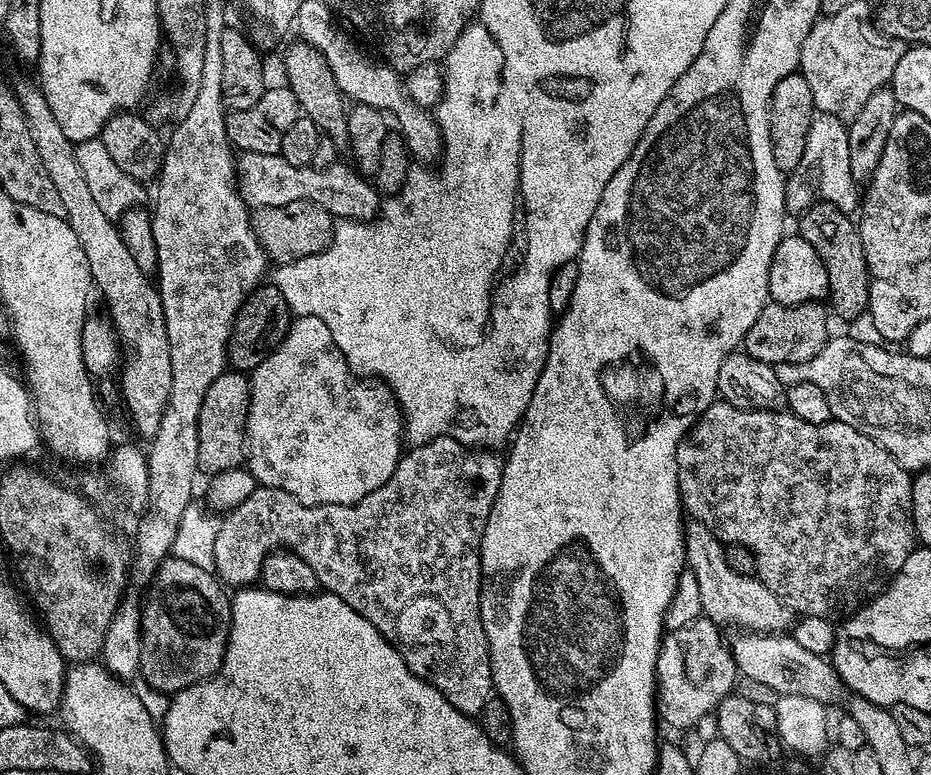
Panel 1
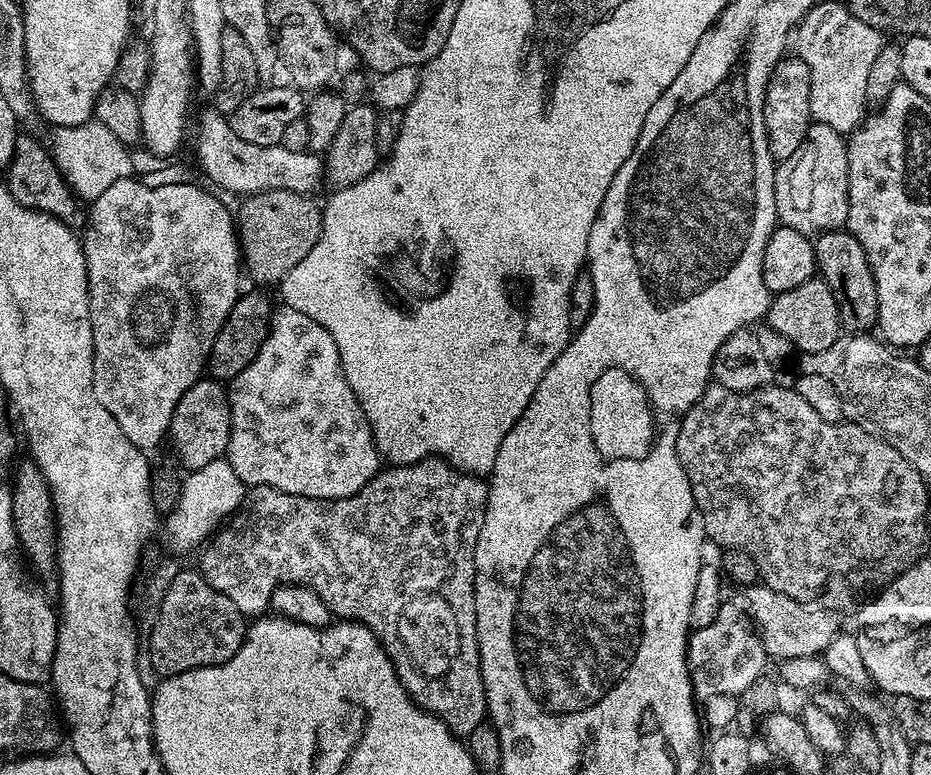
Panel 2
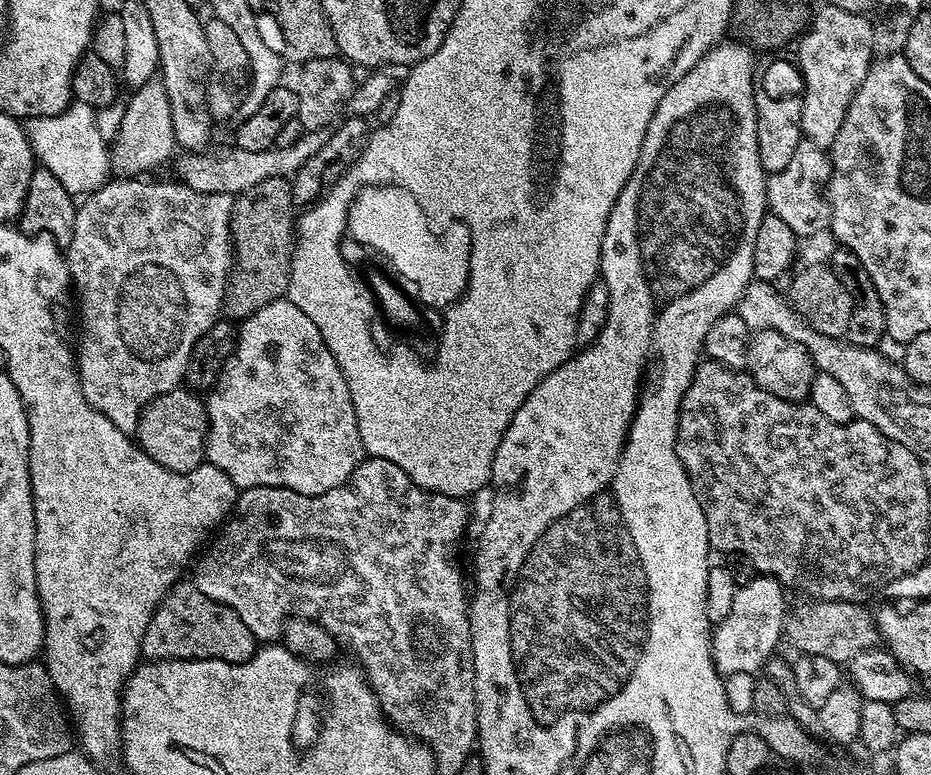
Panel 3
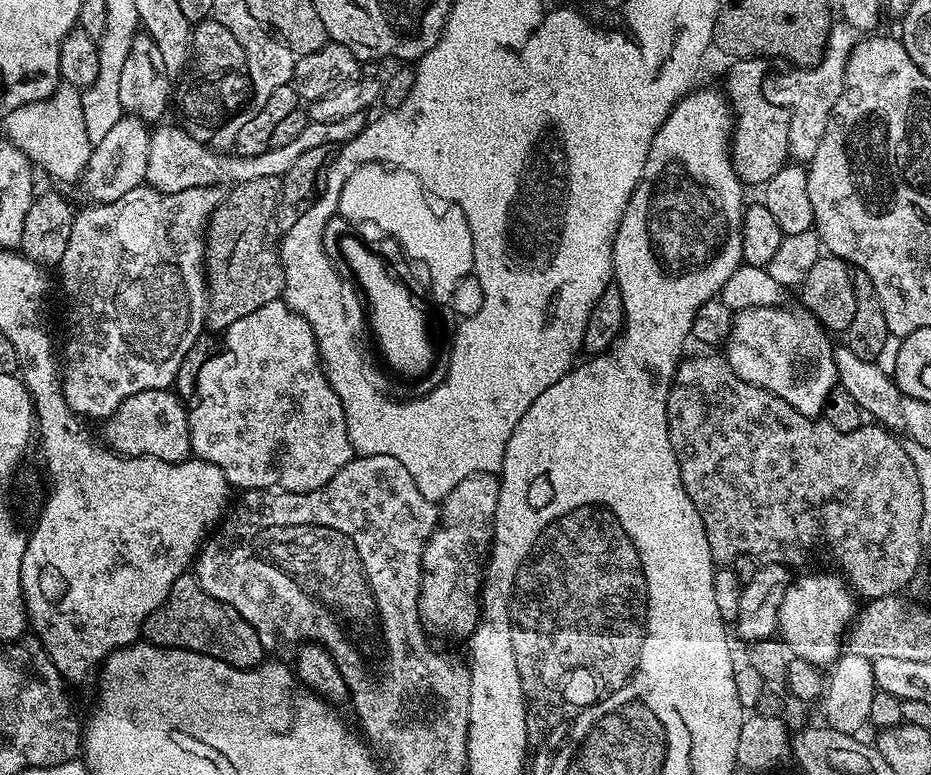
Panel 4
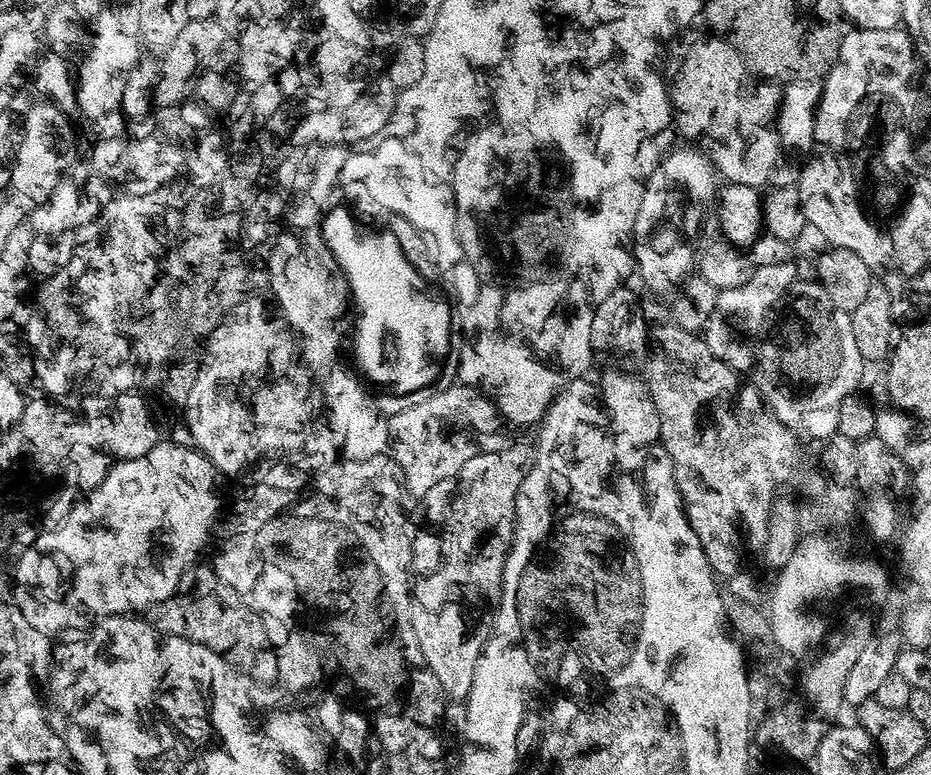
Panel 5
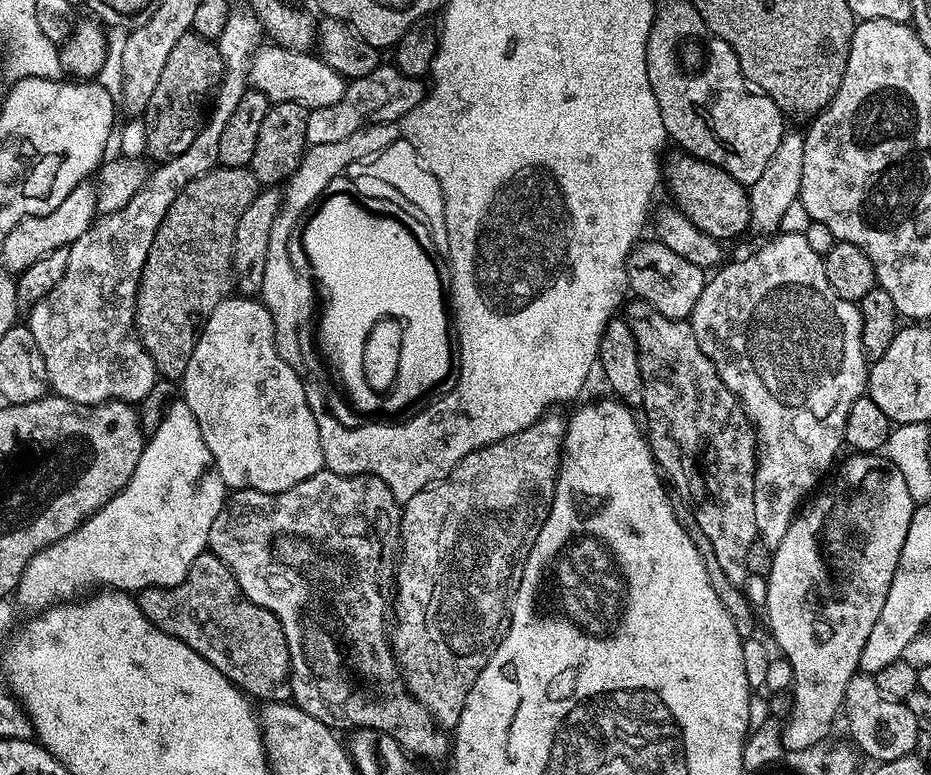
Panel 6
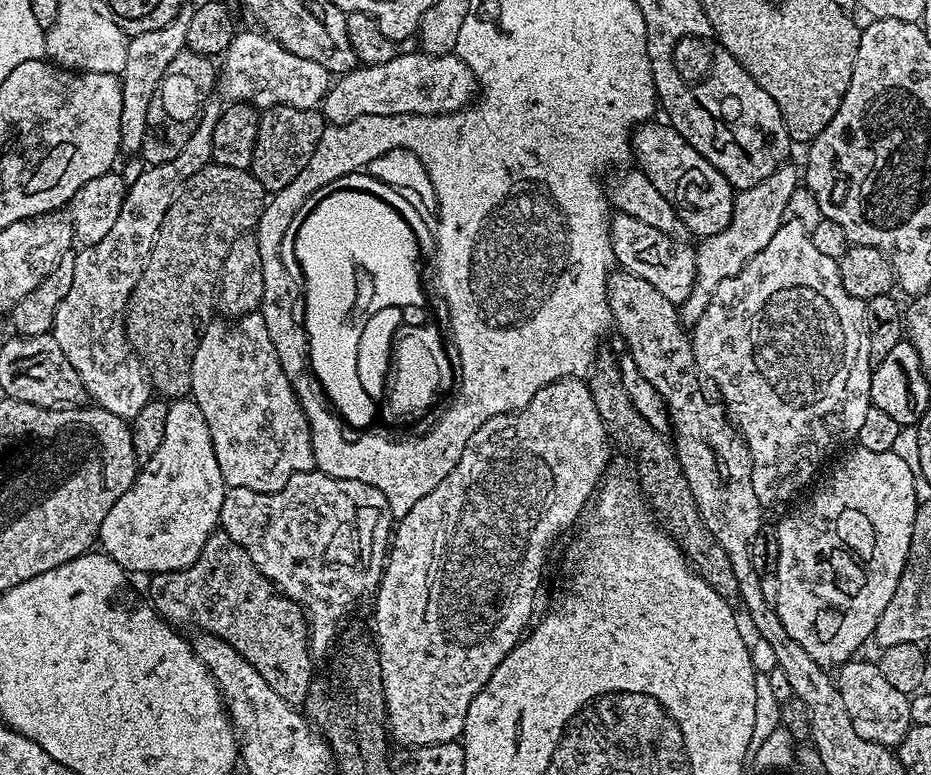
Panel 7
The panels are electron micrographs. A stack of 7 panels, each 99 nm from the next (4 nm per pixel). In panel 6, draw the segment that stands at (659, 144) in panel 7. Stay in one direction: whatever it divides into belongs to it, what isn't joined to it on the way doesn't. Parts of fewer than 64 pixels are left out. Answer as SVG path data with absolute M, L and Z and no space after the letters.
M676 154L672 161L666 164L666 184L672 191L675 207L683 212L685 218L705 232L712 239L727 242L735 236L749 231L752 219L750 218L750 202L748 188L739 184L733 176L726 174L709 160L699 160L697 156Z

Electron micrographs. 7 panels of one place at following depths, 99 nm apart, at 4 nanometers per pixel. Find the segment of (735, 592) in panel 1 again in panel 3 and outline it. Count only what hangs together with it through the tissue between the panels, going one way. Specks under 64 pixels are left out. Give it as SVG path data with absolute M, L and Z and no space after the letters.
M821 600L811 605L801 616L787 621L786 636L792 639L796 652L803 655L821 655L833 660L836 665L844 666L868 649L875 649L878 644L876 617L867 612L864 604L842 602L841 600Z

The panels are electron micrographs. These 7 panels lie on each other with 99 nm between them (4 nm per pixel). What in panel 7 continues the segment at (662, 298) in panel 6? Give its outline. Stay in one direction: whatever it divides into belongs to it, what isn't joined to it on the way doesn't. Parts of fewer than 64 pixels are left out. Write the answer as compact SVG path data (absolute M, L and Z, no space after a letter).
M617 211L611 217L608 232L612 235L612 254L615 263L625 272L646 278L654 290L659 290L674 305L681 305L690 294L696 277L696 248L687 248L684 240L656 230L638 218Z

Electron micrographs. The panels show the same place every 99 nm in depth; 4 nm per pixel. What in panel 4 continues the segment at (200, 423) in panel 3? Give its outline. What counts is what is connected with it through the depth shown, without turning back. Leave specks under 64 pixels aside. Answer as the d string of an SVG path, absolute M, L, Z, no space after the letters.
M167 388L158 390L142 390L142 394L134 394L126 398L107 417L104 432L108 435L107 443L113 452L122 456L153 456L156 460L165 460L171 464L178 464L189 459L192 443L190 442L190 426L188 425L188 408L185 401L176 395L175 391Z

